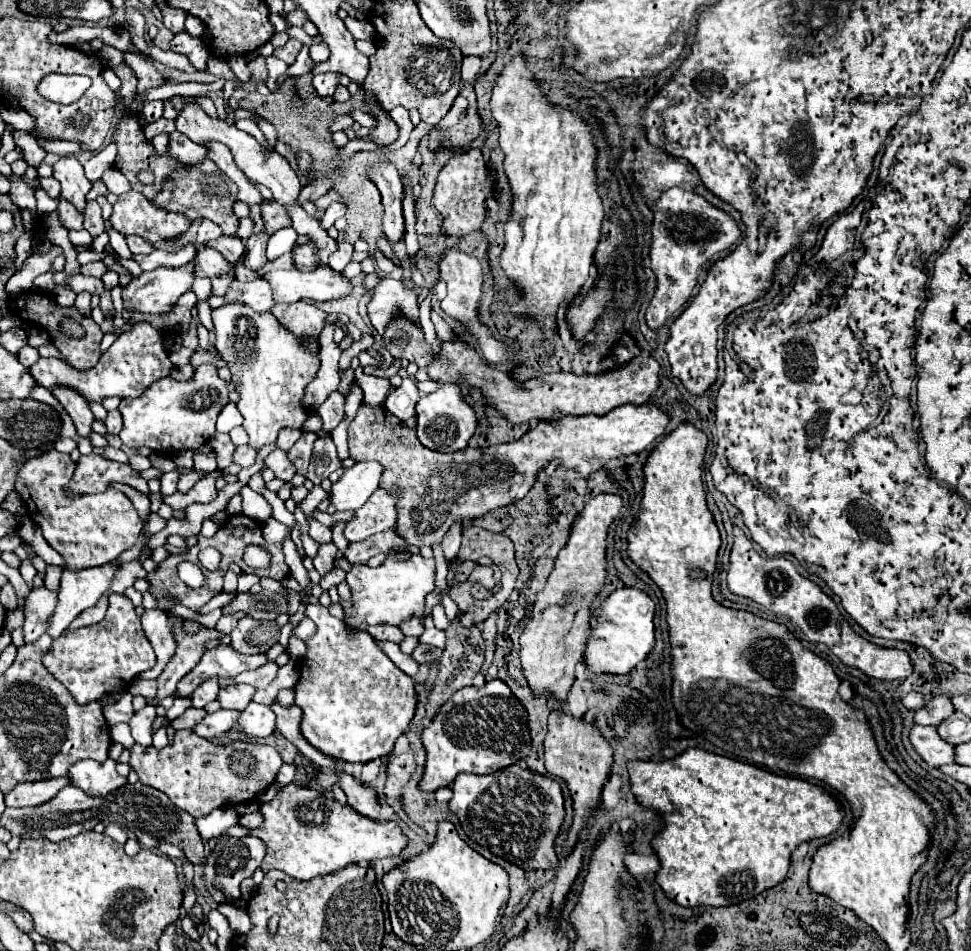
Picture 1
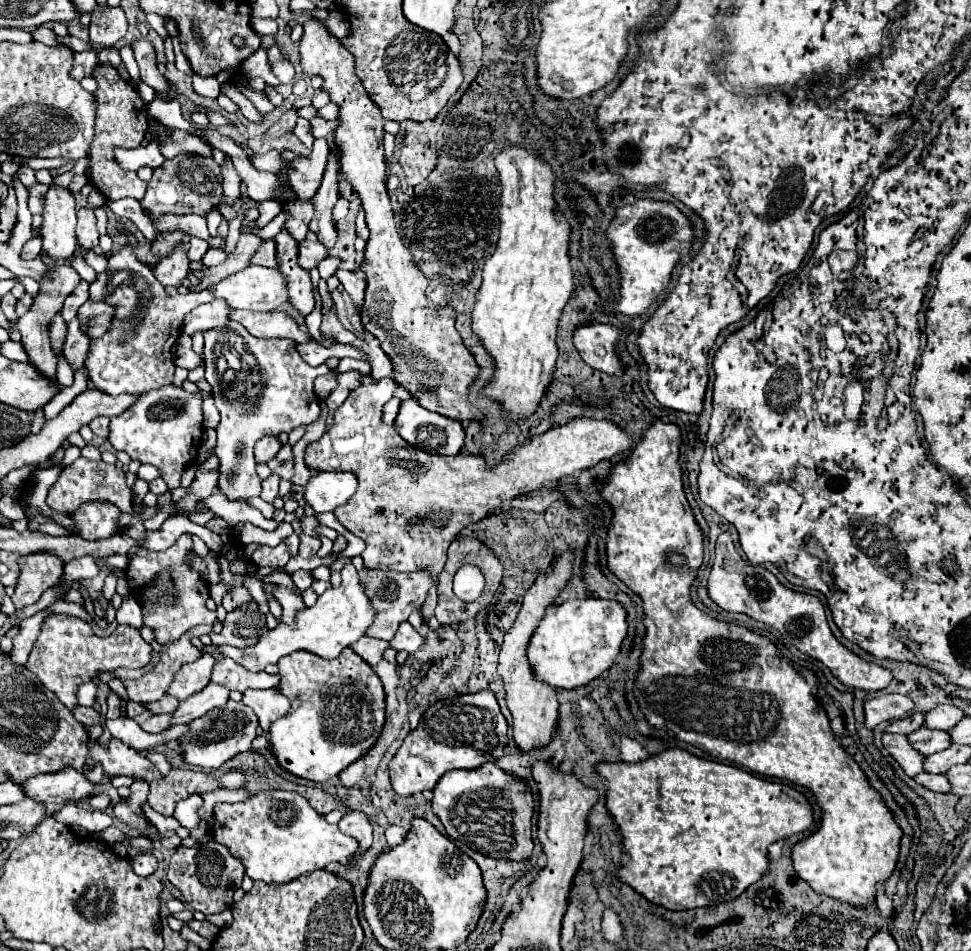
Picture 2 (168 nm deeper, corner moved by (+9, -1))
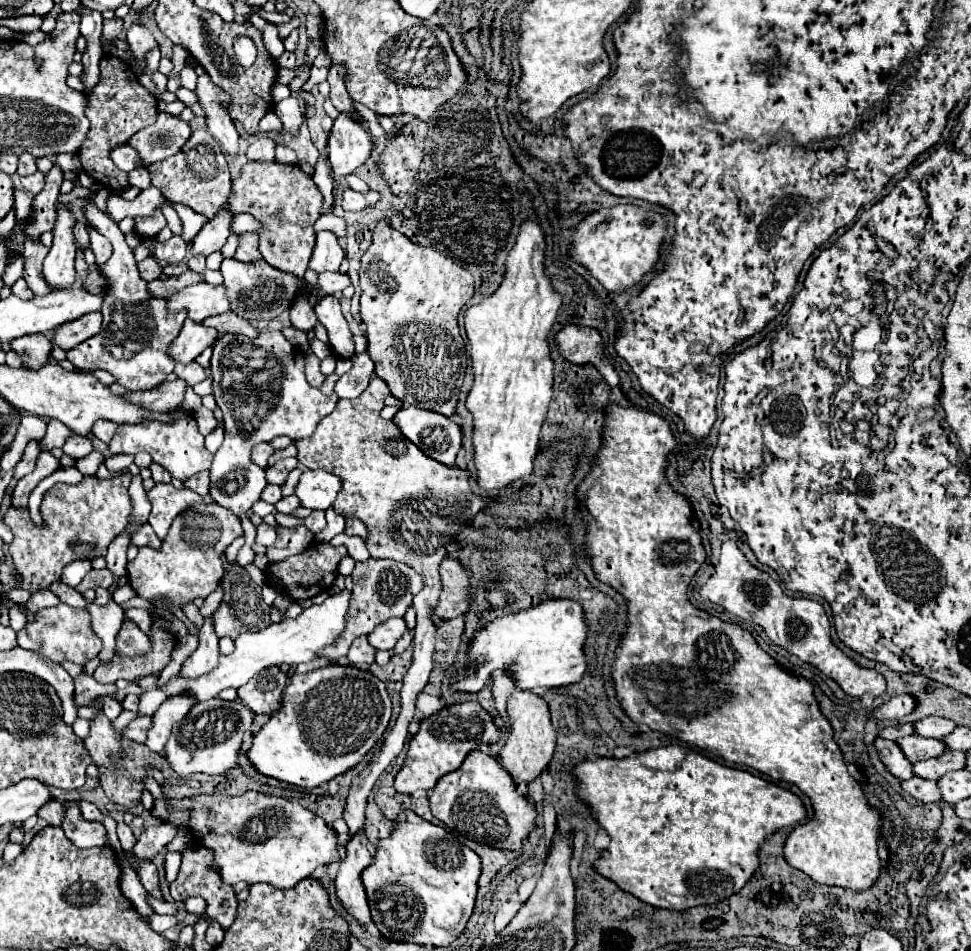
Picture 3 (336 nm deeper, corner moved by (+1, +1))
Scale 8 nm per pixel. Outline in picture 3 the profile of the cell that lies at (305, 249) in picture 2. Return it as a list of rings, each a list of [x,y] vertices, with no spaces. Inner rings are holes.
[[[276,161],[248,162],[242,167],[240,176],[232,179],[229,201],[232,215],[250,213],[262,223],[262,229],[258,231],[258,249],[262,259],[276,269],[302,277],[314,249],[314,223],[320,217],[322,207],[322,193],[312,177],[298,165]]]

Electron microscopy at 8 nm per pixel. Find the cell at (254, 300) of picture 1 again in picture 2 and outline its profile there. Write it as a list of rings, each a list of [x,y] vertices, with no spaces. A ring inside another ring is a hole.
[[[214,299],[192,309],[182,325],[182,333],[194,335],[196,331],[206,331],[212,327],[224,327],[230,321],[232,309],[224,303],[224,299]]]

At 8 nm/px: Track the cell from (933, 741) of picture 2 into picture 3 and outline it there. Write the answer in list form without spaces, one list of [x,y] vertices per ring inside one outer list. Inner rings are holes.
[[[910,735],[910,737],[902,737],[896,743],[900,743],[902,753],[912,761],[922,761],[922,759],[932,759],[936,755],[940,755],[944,751],[942,741],[938,739],[924,739],[918,735]]]

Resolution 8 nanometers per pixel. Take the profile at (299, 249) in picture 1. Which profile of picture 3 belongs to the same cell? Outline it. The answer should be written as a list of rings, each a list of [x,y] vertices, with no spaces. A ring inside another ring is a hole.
[[[256,233],[238,235],[238,249],[234,253],[234,259],[236,261],[258,261],[258,259],[262,259],[256,245],[258,245],[256,243]]]

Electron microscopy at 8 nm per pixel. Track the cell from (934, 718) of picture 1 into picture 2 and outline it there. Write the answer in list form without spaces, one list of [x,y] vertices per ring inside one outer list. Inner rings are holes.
[[[912,713],[912,715],[906,715],[904,719],[896,719],[896,721],[892,721],[888,727],[886,727],[886,731],[890,731],[890,733],[904,733],[904,735],[910,735],[912,731],[916,731],[916,729],[920,729],[922,725],[924,725],[924,713]]]

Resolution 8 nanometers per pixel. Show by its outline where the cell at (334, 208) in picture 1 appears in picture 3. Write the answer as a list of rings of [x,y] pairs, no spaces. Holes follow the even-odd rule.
[[[354,189],[342,191],[344,211],[362,211],[366,207],[372,207],[376,201],[378,201],[378,193],[375,191],[368,191],[368,193],[358,193]]]

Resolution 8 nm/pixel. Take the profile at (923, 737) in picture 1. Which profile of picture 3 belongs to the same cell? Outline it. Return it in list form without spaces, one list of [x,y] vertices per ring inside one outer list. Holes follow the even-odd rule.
[[[876,737],[874,749],[878,751],[878,757],[890,775],[894,775],[900,781],[906,781],[912,777],[912,763],[904,757],[904,753],[900,751],[900,747],[894,741],[886,741],[886,739]]]

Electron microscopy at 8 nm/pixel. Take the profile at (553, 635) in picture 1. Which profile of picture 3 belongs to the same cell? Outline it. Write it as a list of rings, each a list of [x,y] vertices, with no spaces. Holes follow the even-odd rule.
[[[498,671],[492,677],[492,695],[494,695],[498,715],[502,717],[502,713],[504,713],[508,717],[508,719],[502,719],[506,723],[508,735],[506,735],[504,747],[498,753],[498,761],[510,773],[510,777],[514,779],[514,785],[530,783],[548,767],[552,753],[554,753],[556,731],[550,721],[550,709],[548,709],[546,701],[542,697],[534,695],[532,691],[516,689],[512,677],[504,671]]]

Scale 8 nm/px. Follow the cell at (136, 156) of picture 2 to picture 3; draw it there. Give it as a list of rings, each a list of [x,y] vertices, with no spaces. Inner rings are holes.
[[[120,145],[120,147],[116,147],[114,151],[112,151],[112,161],[116,163],[116,167],[120,169],[120,171],[132,171],[134,167],[136,167],[136,161],[138,161],[138,155],[136,155],[136,151],[132,149],[132,147],[128,147],[128,145]]]

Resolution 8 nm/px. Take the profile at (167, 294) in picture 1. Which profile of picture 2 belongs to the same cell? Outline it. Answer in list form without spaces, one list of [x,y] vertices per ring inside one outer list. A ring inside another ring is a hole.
[[[86,301],[86,303],[80,307],[78,317],[80,317],[80,321],[84,321],[84,323],[88,325],[88,331],[86,331],[86,333],[88,333],[92,339],[96,339],[96,337],[104,335],[104,331],[108,331],[108,327],[112,325],[112,315],[114,315],[114,313],[116,313],[116,307],[112,307],[110,303],[100,303],[100,301],[92,303],[92,301]],[[90,317],[96,319],[94,325],[88,323]]]

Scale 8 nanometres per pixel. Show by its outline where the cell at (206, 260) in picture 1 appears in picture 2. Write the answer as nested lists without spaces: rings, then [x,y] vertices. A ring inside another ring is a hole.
[[[176,249],[172,255],[160,259],[154,267],[156,279],[164,285],[174,285],[180,287],[188,279],[190,273],[190,259],[186,249]]]

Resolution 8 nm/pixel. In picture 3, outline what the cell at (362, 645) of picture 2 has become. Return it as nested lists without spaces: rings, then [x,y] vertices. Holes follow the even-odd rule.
[[[358,637],[352,643],[352,647],[350,647],[350,651],[348,651],[346,657],[354,665],[370,665],[370,663],[374,663],[374,653],[376,653],[376,649],[372,649],[368,645],[368,639],[366,637]]]

